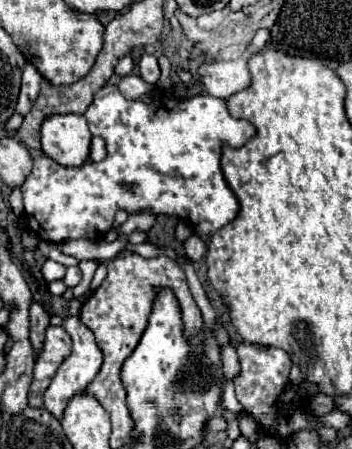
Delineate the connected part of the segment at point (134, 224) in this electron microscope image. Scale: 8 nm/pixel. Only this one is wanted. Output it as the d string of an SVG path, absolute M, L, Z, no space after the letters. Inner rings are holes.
M140 211L140 215L128 215L120 227L108 229L104 241L116 241L120 235L130 235L134 231L150 231L154 225L154 215L150 211Z

